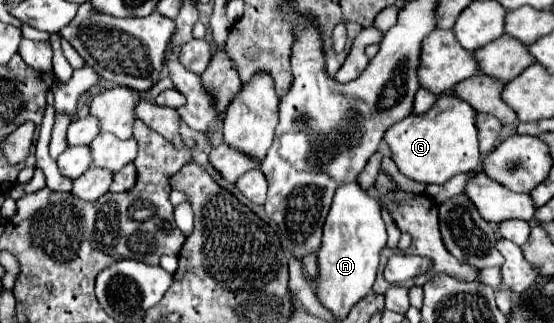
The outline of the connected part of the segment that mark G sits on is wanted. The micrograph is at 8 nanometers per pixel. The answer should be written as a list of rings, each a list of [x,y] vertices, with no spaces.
[[[452,94],[438,96],[438,104],[430,112],[392,124],[384,134],[384,142],[398,170],[422,184],[444,184],[448,178],[470,172],[480,164],[476,112]]]

